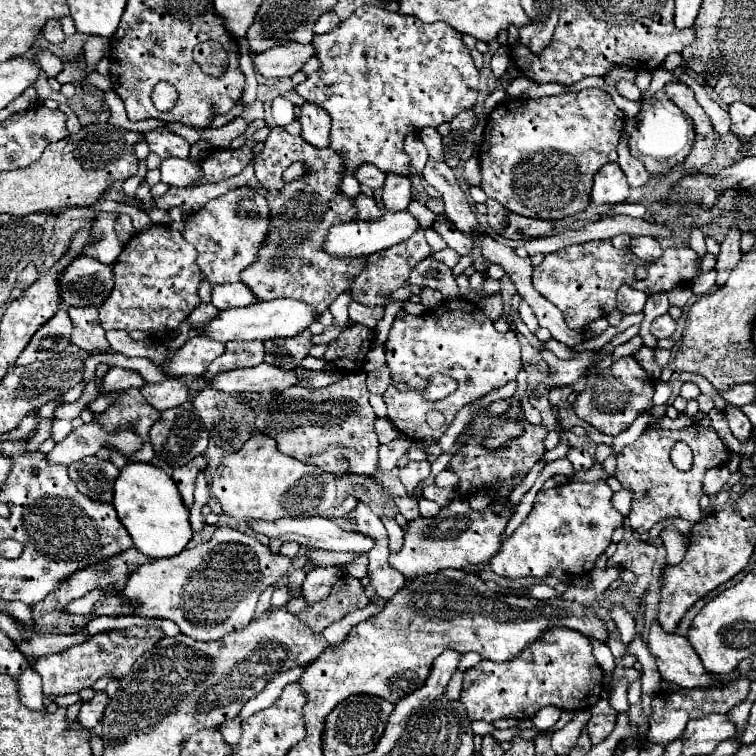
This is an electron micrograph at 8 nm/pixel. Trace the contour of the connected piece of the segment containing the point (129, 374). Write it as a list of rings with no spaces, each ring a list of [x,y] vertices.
[[[112,367],[106,375],[104,375],[104,389],[112,387],[112,391],[124,391],[124,389],[140,389],[144,387],[144,377],[138,371],[132,369],[122,369],[122,367]]]

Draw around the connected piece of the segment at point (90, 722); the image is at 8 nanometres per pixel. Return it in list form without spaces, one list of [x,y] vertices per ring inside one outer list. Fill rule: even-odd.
[[[98,691],[90,701],[84,701],[82,703],[82,709],[78,713],[80,723],[86,729],[94,729],[100,723],[100,719],[102,719],[102,713],[104,713],[106,703],[108,703],[108,697],[106,697],[104,691]]]

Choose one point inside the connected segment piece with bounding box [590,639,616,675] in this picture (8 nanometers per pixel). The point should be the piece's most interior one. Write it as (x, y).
(605, 659)

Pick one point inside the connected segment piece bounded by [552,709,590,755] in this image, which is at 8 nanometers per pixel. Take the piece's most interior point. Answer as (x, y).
(562, 741)

